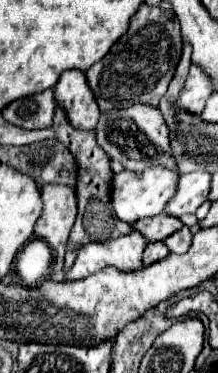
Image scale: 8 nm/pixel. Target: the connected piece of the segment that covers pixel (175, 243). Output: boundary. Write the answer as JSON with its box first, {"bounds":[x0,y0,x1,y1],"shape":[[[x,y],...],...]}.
{"bounds":[164,227,192,255],"shape":[[[182,227],[182,229],[176,231],[174,235],[170,235],[164,243],[166,243],[166,247],[168,247],[172,253],[182,255],[182,253],[186,253],[186,251],[190,249],[190,245],[192,245],[192,233],[190,233],[188,227]]]}

